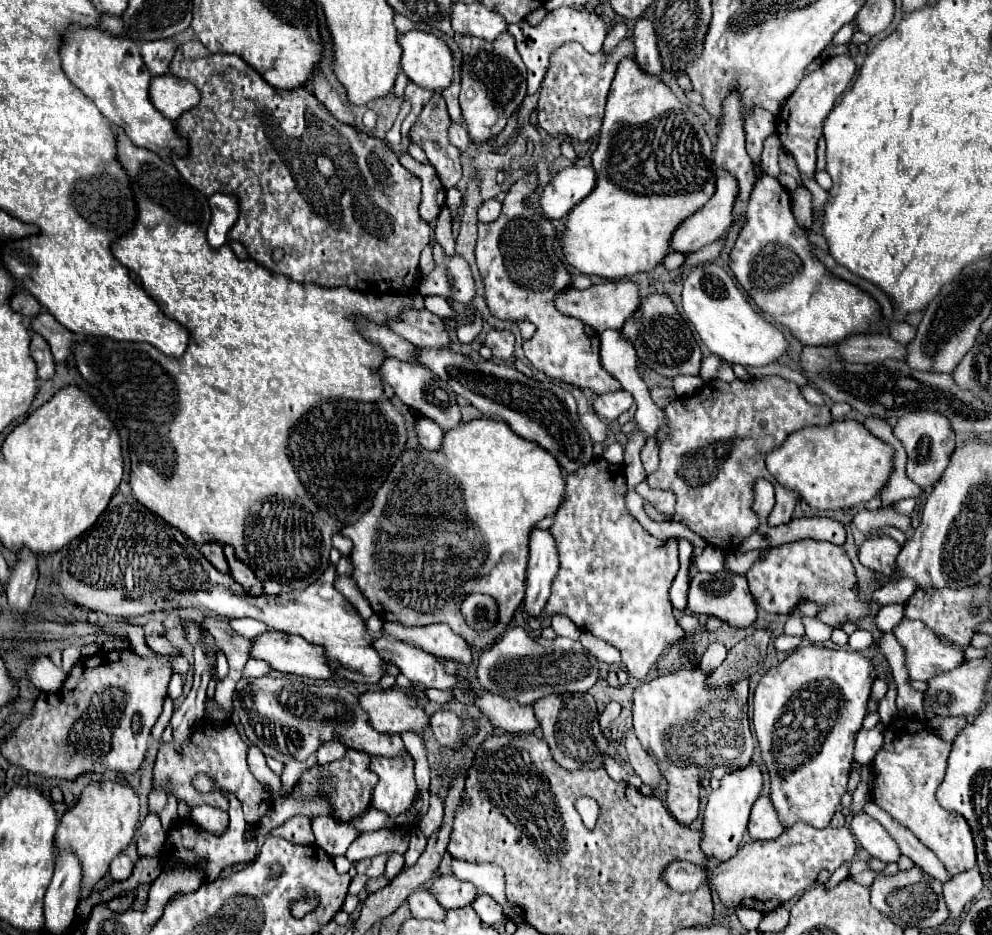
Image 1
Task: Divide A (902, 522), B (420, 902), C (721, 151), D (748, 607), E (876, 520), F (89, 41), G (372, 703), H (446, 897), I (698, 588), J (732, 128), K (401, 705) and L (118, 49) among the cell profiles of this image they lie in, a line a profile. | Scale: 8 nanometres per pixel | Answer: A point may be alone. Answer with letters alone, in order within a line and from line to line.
A E
B
C J
D I
F L
G K
H

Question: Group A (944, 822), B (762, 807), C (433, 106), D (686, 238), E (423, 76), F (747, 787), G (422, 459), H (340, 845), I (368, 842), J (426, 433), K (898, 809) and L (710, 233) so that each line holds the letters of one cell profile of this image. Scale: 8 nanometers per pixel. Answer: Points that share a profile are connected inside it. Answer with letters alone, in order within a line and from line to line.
A K
B
C
D L
E
F
G
H
I
J

